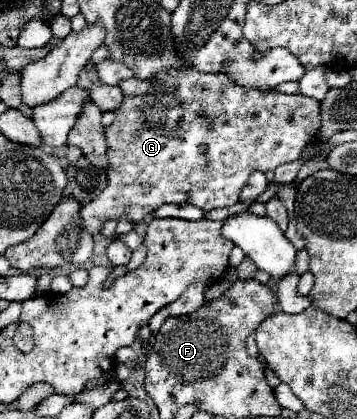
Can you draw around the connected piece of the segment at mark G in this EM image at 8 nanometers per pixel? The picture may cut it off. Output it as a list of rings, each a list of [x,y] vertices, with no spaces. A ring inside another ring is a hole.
[[[190,67],[190,69],[170,69],[170,71],[160,71],[158,75],[154,75],[152,79],[148,81],[140,81],[140,79],[126,79],[120,83],[120,89],[124,93],[124,103],[114,111],[114,123],[110,127],[106,127],[106,139],[108,139],[108,161],[110,161],[110,169],[106,171],[106,177],[108,177],[108,187],[98,195],[98,199],[90,201],[82,211],[80,211],[80,217],[88,229],[90,235],[96,235],[104,223],[104,219],[114,219],[114,221],[120,221],[120,219],[126,219],[126,221],[132,221],[134,225],[142,223],[148,215],[152,215],[154,209],[158,209],[160,205],[166,205],[166,203],[178,203],[178,205],[194,205],[194,207],[202,207],[206,211],[212,211],[216,207],[228,207],[228,205],[234,205],[238,201],[238,195],[240,195],[240,189],[246,185],[248,177],[252,171],[274,171],[278,165],[284,165],[284,163],[292,163],[296,161],[306,143],[308,141],[316,141],[318,139],[318,129],[322,125],[322,119],[320,119],[320,101],[312,99],[312,97],[304,97],[304,95],[284,95],[284,93],[278,93],[278,91],[250,91],[250,89],[244,89],[244,87],[238,87],[230,77],[222,75],[222,73],[200,73],[198,69]]]

